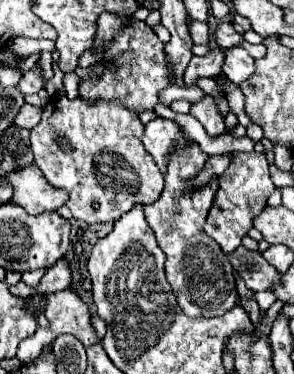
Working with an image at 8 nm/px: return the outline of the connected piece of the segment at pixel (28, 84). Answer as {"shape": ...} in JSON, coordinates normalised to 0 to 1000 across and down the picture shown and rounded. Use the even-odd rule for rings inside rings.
{"shape":[[[119,174],[112,184],[99,184],[99,190],[78,195],[78,211],[71,211],[71,222],[65,222],[65,243],[71,243],[78,254],[92,254],[92,249],[126,249],[133,238],[146,238],[146,227],[153,227],[153,217],[146,217],[146,206],[139,206],[139,184],[133,184],[133,174]]]}

